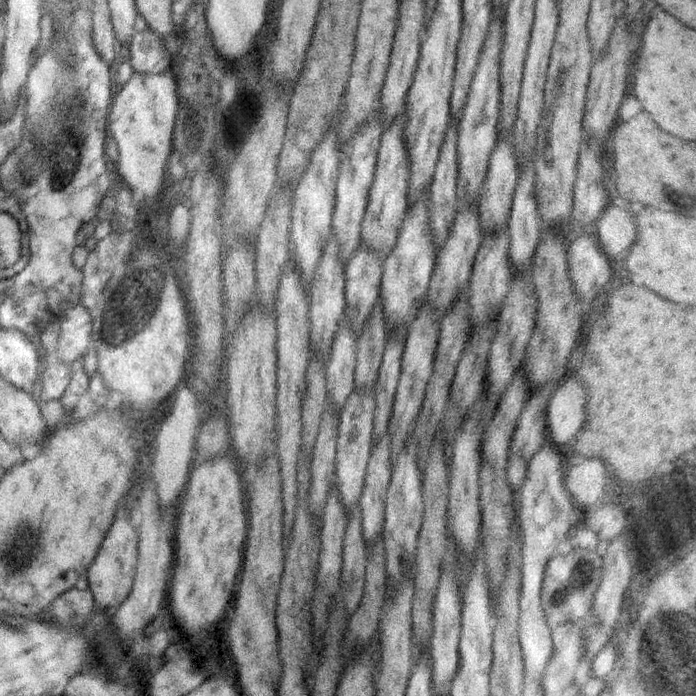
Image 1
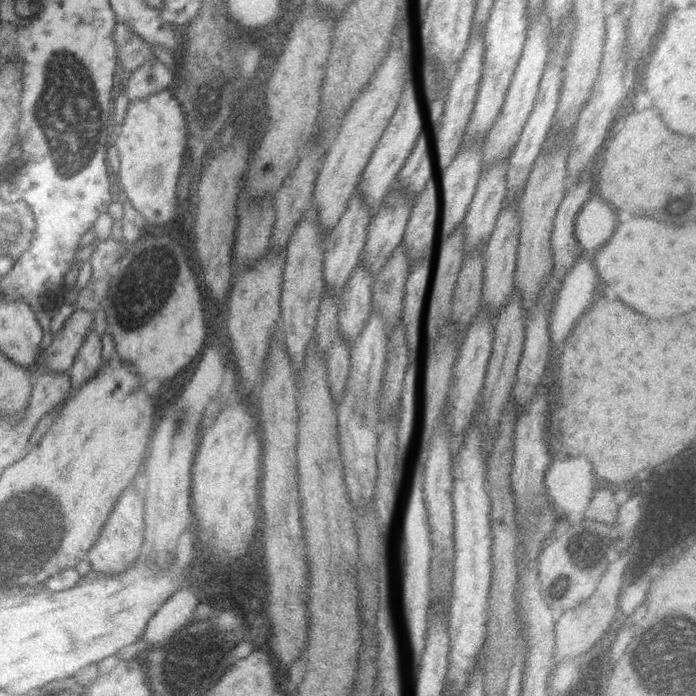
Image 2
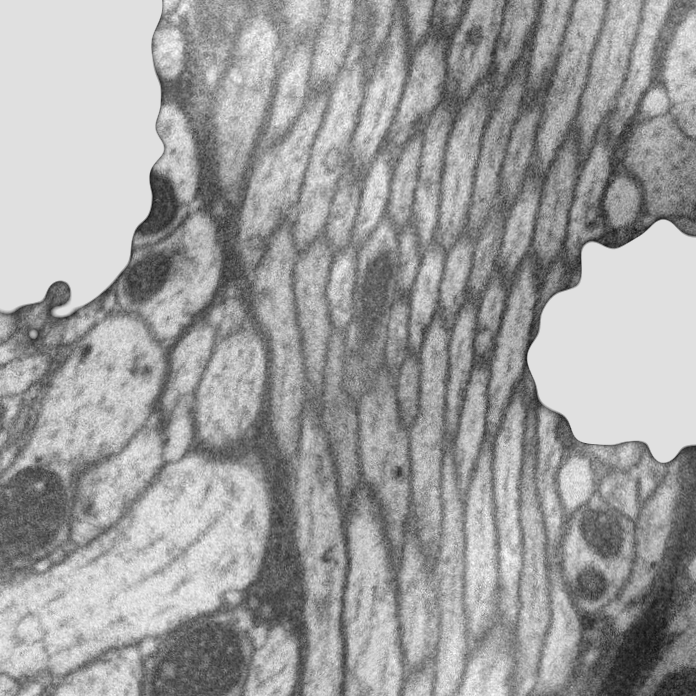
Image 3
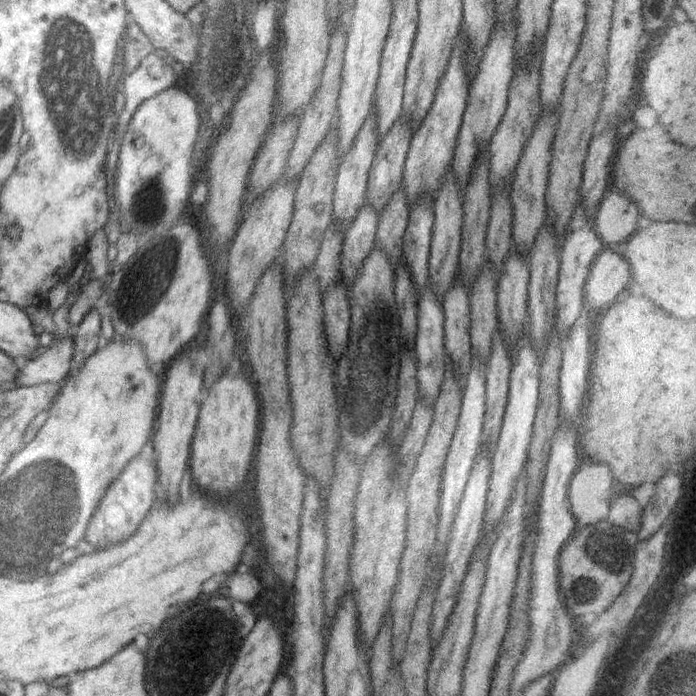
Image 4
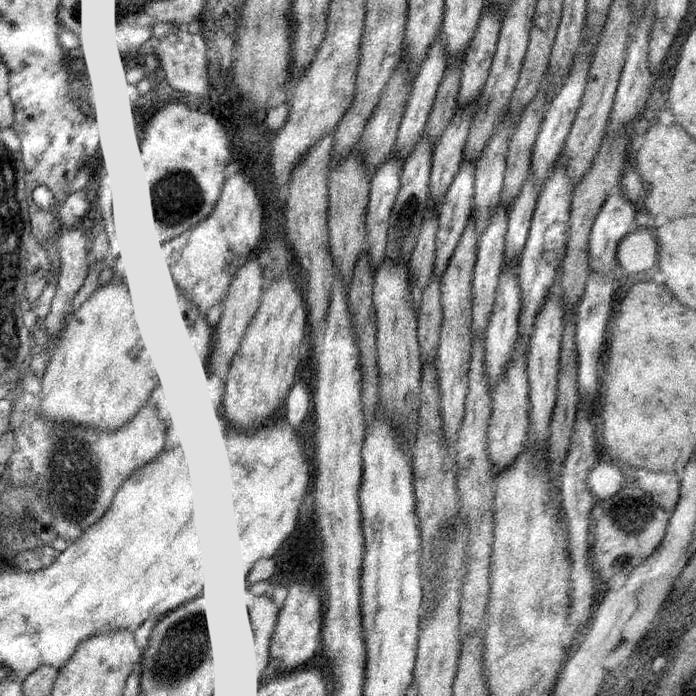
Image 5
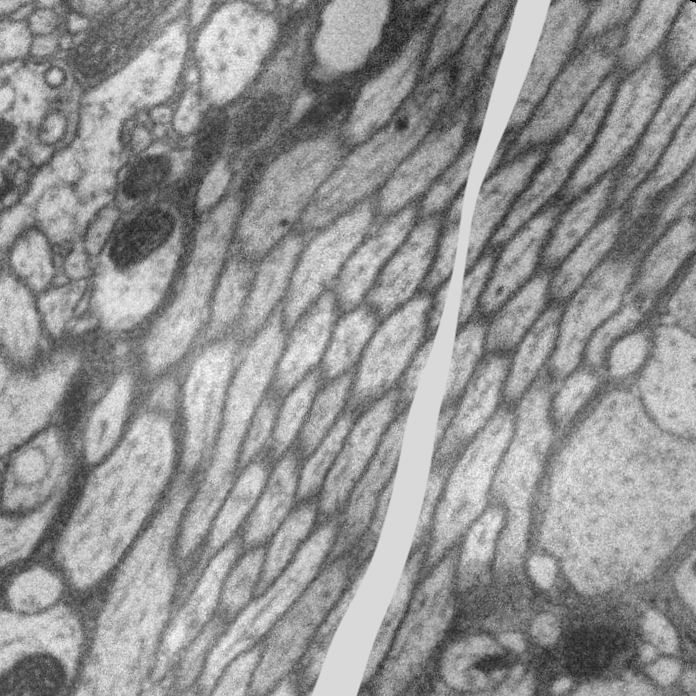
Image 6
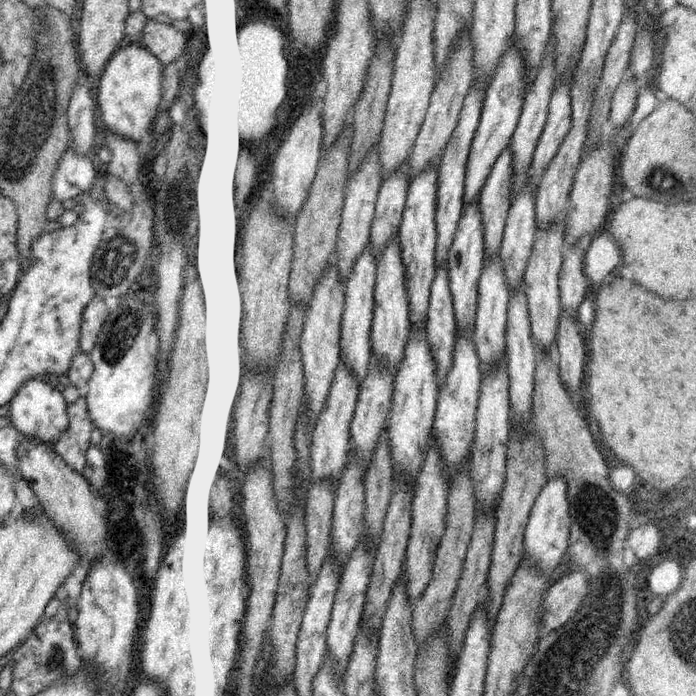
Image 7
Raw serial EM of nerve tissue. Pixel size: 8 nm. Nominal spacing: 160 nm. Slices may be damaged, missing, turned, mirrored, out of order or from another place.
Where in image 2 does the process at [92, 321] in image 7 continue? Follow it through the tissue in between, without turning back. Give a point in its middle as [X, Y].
[62, 350]

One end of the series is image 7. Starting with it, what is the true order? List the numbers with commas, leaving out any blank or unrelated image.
7, 6, 1, 2, 4, 3, 5

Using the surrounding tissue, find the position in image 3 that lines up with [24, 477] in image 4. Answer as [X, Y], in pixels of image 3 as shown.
[11, 490]

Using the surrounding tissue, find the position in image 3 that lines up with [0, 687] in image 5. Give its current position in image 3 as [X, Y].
[4, 677]

